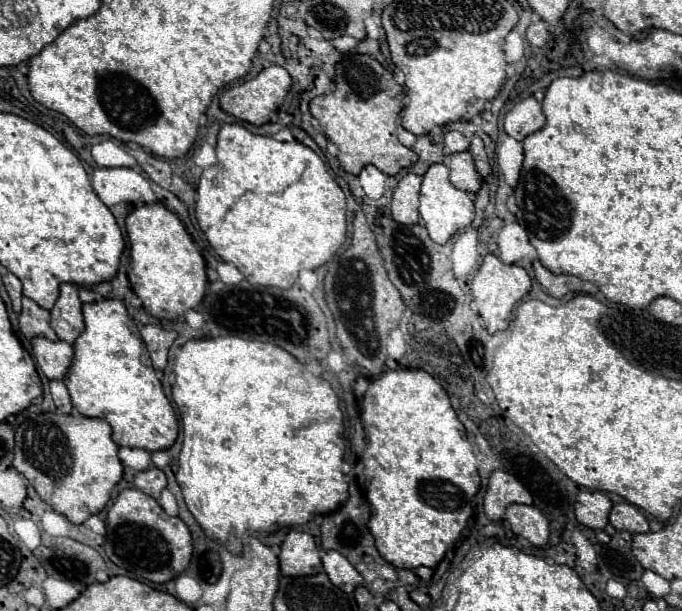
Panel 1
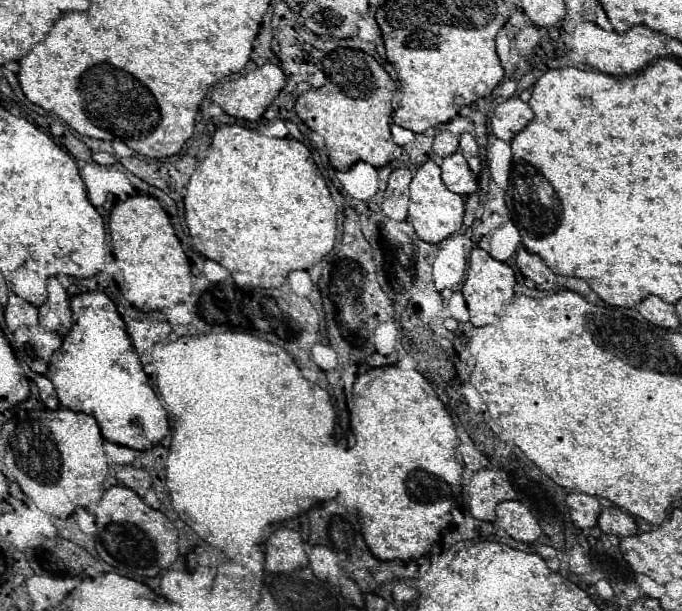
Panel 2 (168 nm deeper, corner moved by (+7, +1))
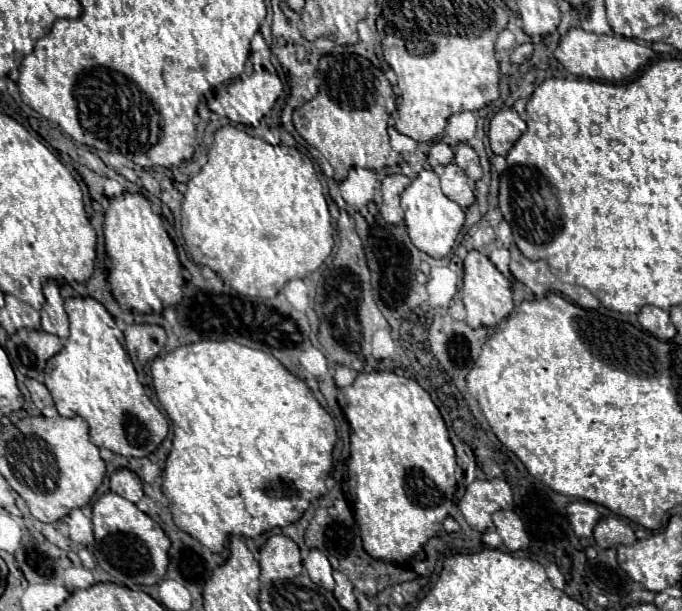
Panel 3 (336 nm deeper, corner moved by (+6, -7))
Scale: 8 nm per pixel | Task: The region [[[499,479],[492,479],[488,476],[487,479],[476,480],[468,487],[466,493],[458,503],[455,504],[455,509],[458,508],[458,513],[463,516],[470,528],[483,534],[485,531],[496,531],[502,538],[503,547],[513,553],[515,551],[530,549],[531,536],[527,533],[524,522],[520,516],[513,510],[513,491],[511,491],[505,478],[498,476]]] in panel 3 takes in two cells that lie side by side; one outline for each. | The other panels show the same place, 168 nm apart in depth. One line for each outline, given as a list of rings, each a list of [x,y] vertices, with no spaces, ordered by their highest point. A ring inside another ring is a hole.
[[[505,478],[476,480],[468,487],[466,493],[458,503],[458,513],[463,516],[470,528],[483,534],[485,531],[494,531],[492,513],[500,510],[513,510],[513,491]]]
[[[500,510],[492,513],[495,531],[502,538],[503,547],[513,553],[530,549],[531,536],[527,533],[524,522],[514,510]]]

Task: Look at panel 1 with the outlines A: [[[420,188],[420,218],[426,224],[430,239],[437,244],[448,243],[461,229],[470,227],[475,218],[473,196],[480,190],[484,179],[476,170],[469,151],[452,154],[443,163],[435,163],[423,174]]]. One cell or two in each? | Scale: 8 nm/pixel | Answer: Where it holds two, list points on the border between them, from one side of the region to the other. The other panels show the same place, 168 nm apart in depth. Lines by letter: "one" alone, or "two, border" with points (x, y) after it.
A: two, border (447, 163), (449, 181), (459, 189), (473, 195)

